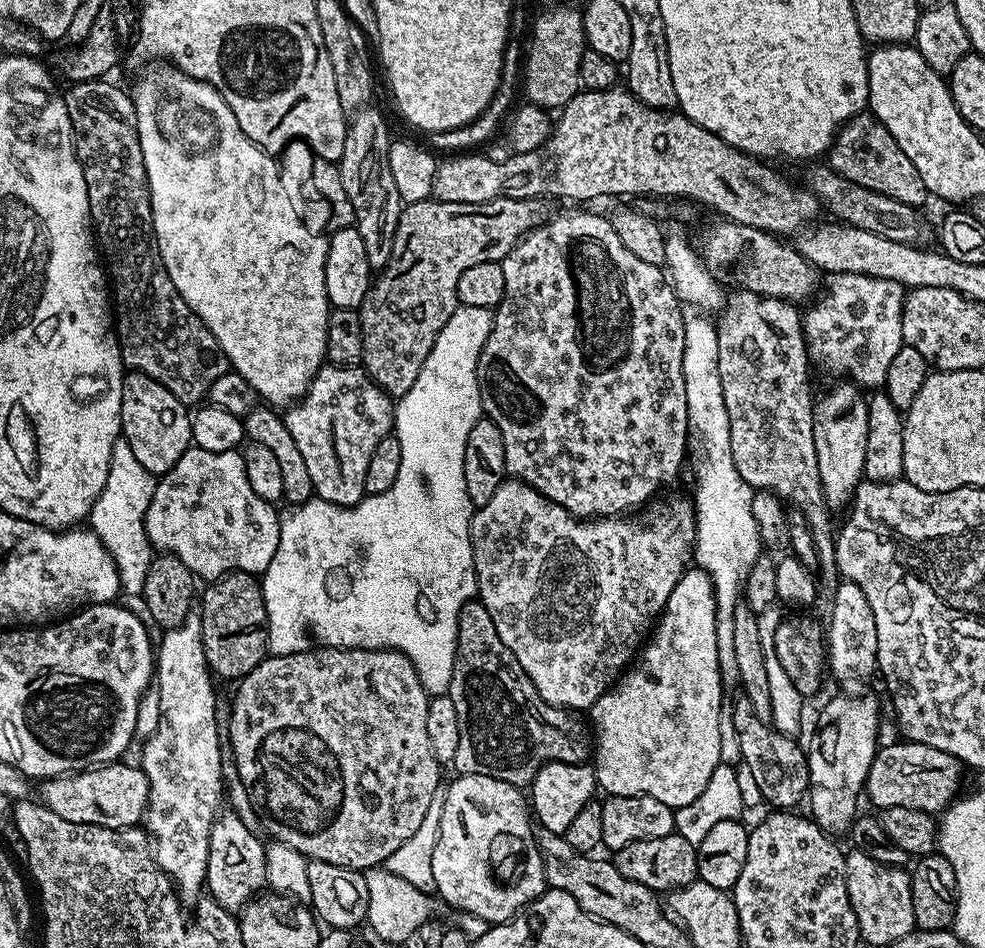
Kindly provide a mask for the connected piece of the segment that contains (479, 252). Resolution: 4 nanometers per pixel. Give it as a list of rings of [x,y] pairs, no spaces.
[[[499,196],[490,202],[442,202],[431,198],[413,204],[404,204],[398,218],[398,230],[394,230],[394,250],[390,250],[388,265],[379,269],[366,298],[358,309],[362,322],[362,365],[368,376],[386,395],[399,398],[414,386],[426,354],[434,346],[442,326],[450,322],[450,314],[458,306],[458,278],[470,266],[478,262],[504,260],[518,241],[524,239],[533,228],[540,227],[549,215],[543,199],[519,200]]]

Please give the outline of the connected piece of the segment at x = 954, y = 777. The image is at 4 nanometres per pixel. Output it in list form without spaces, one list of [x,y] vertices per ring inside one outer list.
[[[899,742],[877,747],[874,762],[870,762],[870,774],[864,783],[866,800],[873,804],[876,810],[890,806],[910,806],[910,810],[922,810],[933,814],[943,813],[944,809],[961,795],[960,783],[964,780],[965,765],[958,758],[946,754],[942,750],[934,750],[934,746]]]

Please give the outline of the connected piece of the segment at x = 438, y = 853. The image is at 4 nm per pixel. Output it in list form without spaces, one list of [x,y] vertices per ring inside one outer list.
[[[457,775],[455,779],[446,788],[440,829],[434,846],[434,892],[441,901],[444,899],[449,904],[449,909],[474,914],[488,921],[489,925],[502,924],[537,900],[546,890],[544,863],[536,844],[534,820],[530,815],[525,793],[513,784],[489,776]]]

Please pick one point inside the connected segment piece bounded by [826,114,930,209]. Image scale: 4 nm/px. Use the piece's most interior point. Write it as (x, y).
(863, 151)

